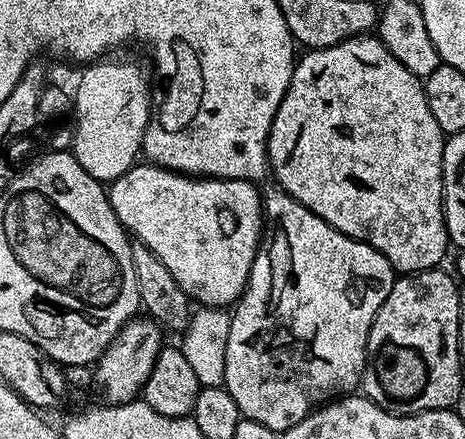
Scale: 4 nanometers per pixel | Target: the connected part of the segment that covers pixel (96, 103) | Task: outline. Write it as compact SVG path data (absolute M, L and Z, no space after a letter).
M105 58L100 62L93 62L88 65L89 68L81 76L81 81L77 84L77 96L75 92L75 116L77 112L77 120L75 119L75 127L73 130L73 147L71 149L73 157L79 162L79 166L83 166L83 170L87 170L87 174L91 174L91 178L102 182L112 182L118 180L128 168L138 163L139 157L142 155L141 143L145 137L145 131L149 125L151 115L151 100L149 104L149 84L145 81L145 72L137 64L132 64L129 60L109 60L113 58Z

